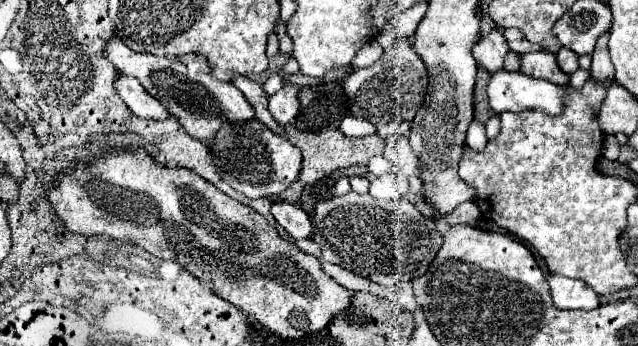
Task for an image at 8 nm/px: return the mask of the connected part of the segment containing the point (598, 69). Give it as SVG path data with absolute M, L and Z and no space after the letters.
M609 30L607 32L603 32L603 36L597 40L597 44L595 44L595 52L593 52L593 78L599 82L605 82L605 80L609 80L609 78L613 78L613 74L615 74L615 68L613 68L613 64L611 64L611 60L609 60L609 50L607 50L607 40L609 40Z

